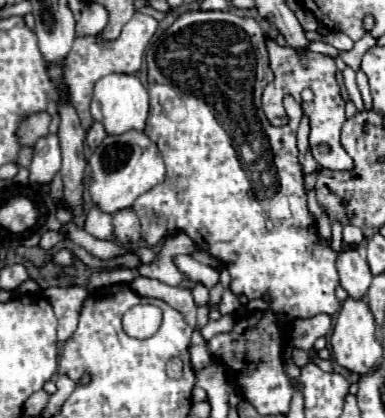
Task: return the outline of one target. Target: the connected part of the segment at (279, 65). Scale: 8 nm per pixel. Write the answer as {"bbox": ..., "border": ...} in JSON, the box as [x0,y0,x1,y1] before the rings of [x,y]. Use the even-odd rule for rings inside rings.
{"bbox":[263,39,353,171],"border":[[[267,39],[267,51],[271,59],[271,69],[275,73],[275,81],[269,83],[263,91],[263,111],[265,117],[269,119],[271,125],[287,125],[287,113],[283,107],[283,97],[289,93],[293,95],[301,107],[303,113],[309,115],[311,119],[311,151],[317,159],[317,163],[325,169],[337,169],[337,171],[351,171],[353,169],[353,159],[341,145],[341,127],[345,123],[345,101],[341,99],[339,85],[335,81],[335,61],[329,55],[319,55],[319,53],[305,53],[305,57],[299,57],[293,53],[289,47],[279,47],[273,39]],[[309,89],[313,93],[311,103],[303,103],[303,91]]]}

